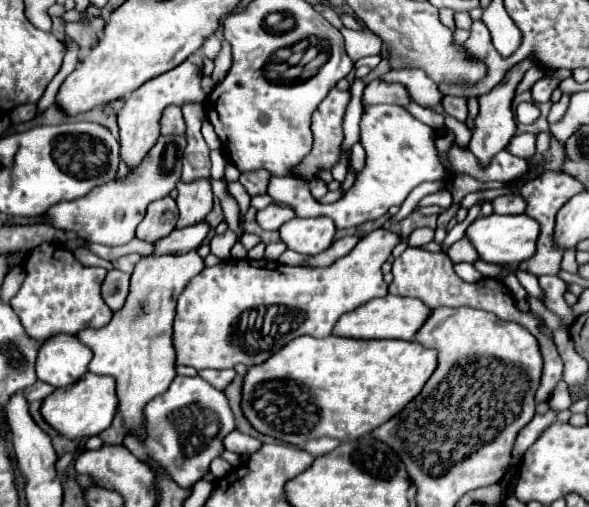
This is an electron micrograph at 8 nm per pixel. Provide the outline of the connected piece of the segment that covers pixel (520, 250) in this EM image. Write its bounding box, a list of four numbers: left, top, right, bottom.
[467,214,539,264]

